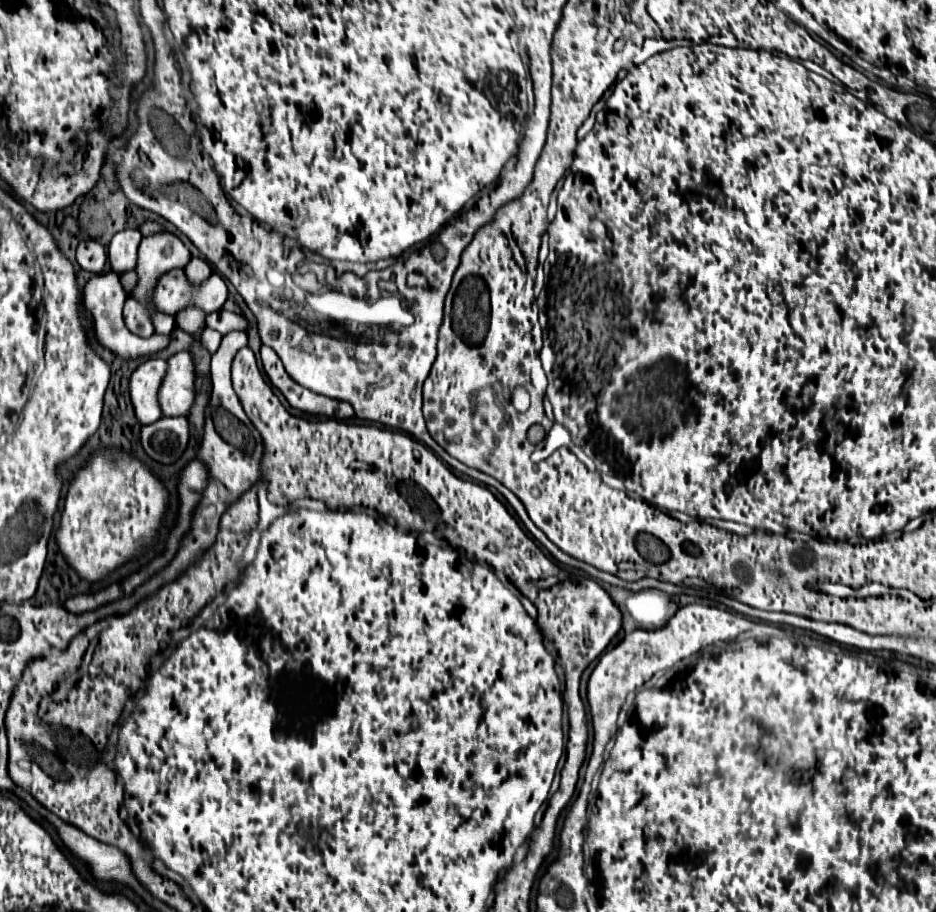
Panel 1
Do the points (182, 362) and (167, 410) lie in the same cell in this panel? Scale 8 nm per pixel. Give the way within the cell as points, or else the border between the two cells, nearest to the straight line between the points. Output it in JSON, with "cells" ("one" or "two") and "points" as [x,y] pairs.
{"cells":"one","points":[[177,387]]}

